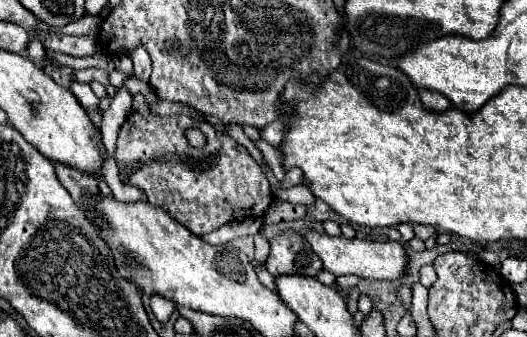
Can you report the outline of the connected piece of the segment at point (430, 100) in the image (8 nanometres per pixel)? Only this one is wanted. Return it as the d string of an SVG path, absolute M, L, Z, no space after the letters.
M422 88L420 90L420 98L422 98L422 102L424 102L424 106L428 110L446 110L446 108L450 108L450 100L444 94L436 92L436 90Z

